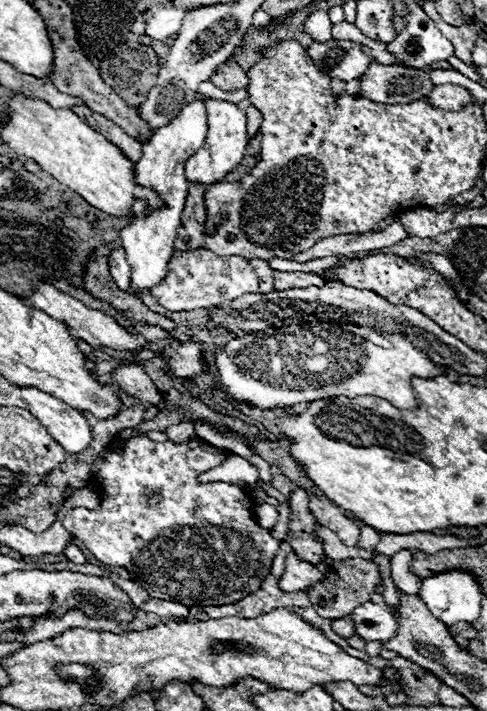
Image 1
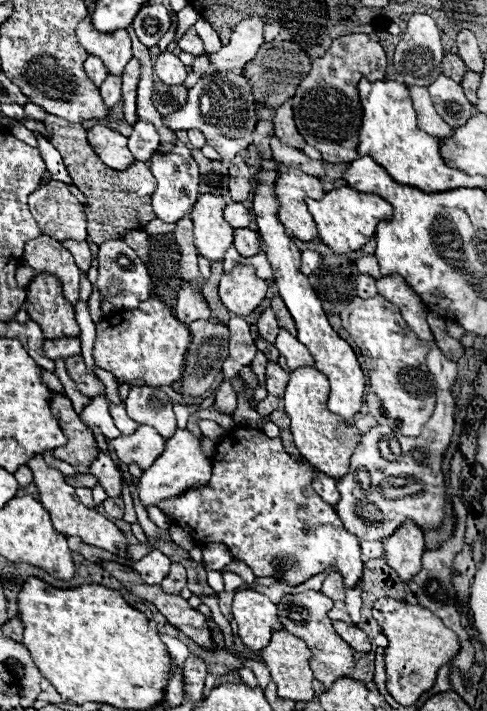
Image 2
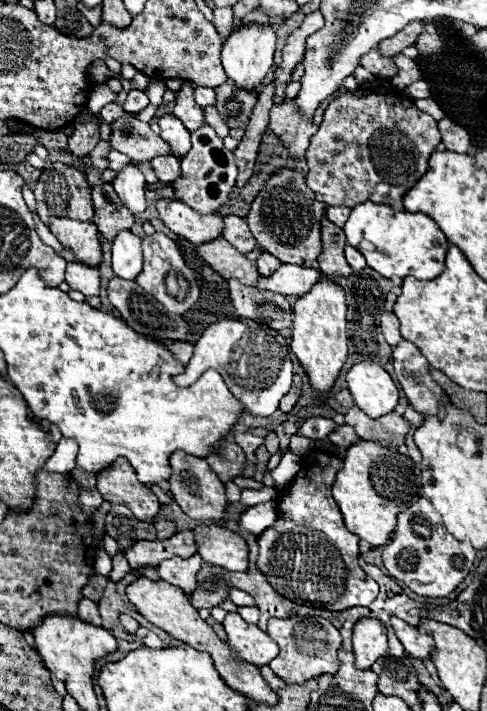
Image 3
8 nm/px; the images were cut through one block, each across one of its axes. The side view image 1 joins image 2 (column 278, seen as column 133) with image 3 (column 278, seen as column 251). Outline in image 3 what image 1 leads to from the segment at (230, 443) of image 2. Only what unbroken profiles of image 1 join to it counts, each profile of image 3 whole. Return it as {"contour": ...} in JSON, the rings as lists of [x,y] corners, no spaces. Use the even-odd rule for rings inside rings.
{"contour":[[[320,450],[302,460],[300,472],[278,498],[278,520],[258,536],[260,552],[256,560],[258,570],[280,596],[298,606],[330,612],[368,606],[378,596],[378,584],[358,564],[358,536],[346,530],[340,508],[330,496],[340,468],[340,458]]]}

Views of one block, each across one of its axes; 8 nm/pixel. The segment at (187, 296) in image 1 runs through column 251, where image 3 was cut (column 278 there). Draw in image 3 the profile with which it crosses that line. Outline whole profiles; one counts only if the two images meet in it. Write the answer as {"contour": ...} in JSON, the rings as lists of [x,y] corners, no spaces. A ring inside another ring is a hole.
{"contour":[[[280,264],[276,272],[268,278],[260,276],[256,282],[258,290],[272,290],[284,296],[302,296],[310,292],[310,288],[320,278],[316,268],[304,268],[296,264]]]}

